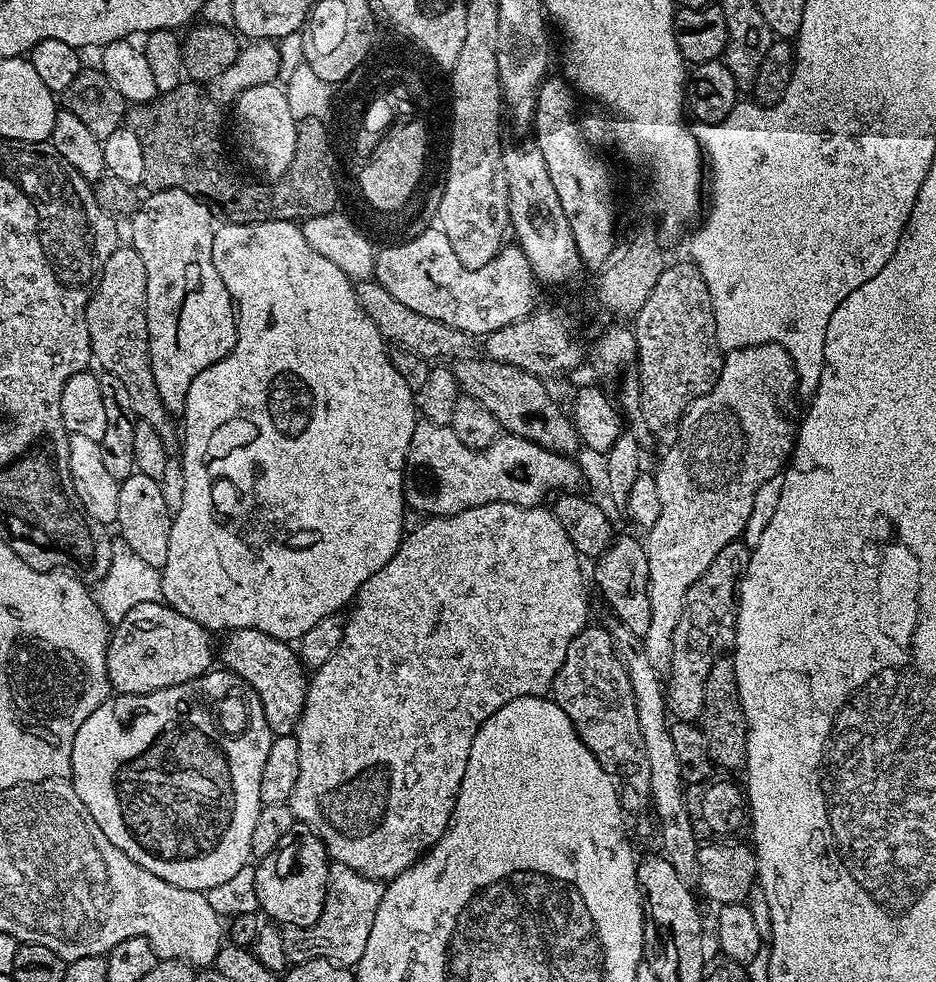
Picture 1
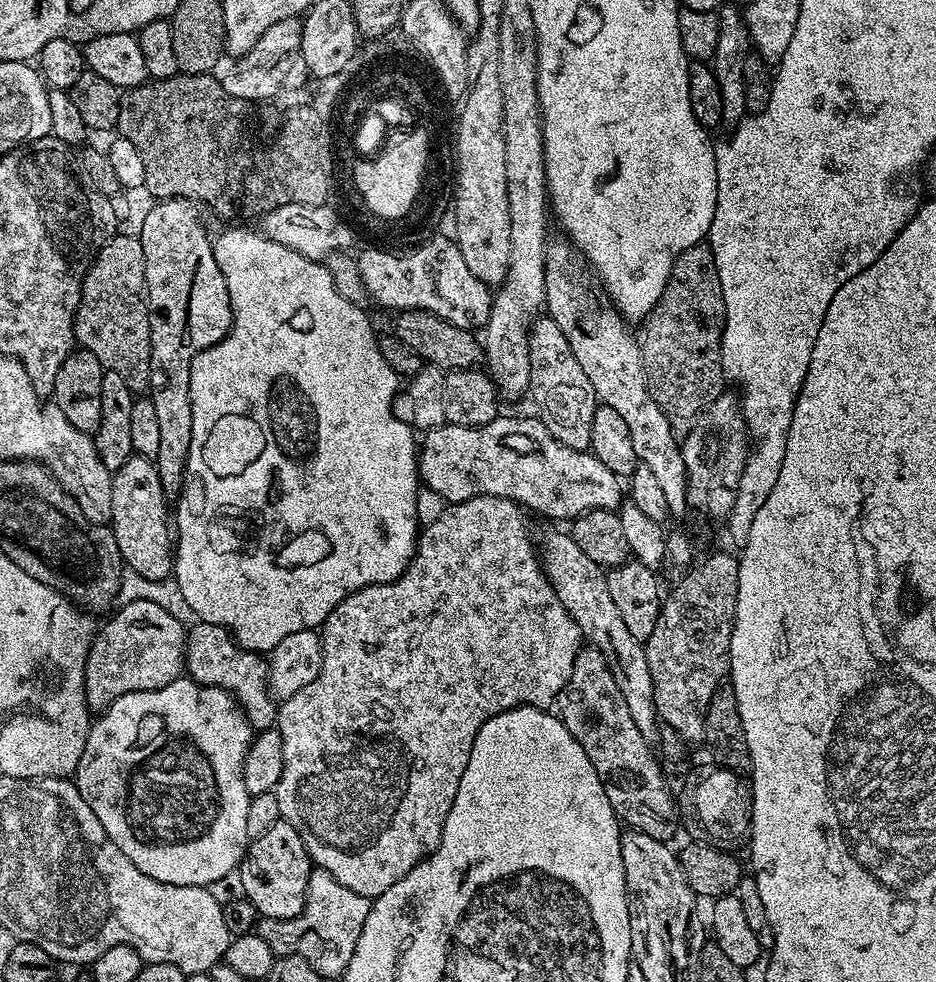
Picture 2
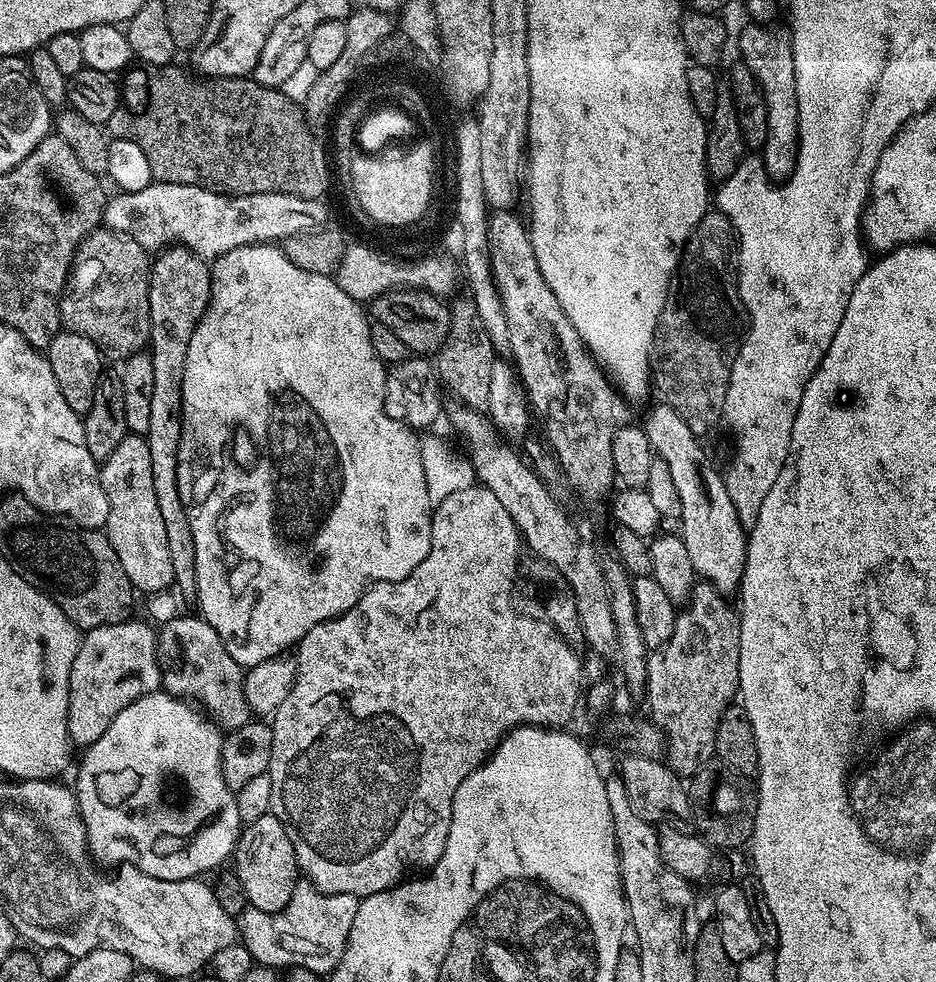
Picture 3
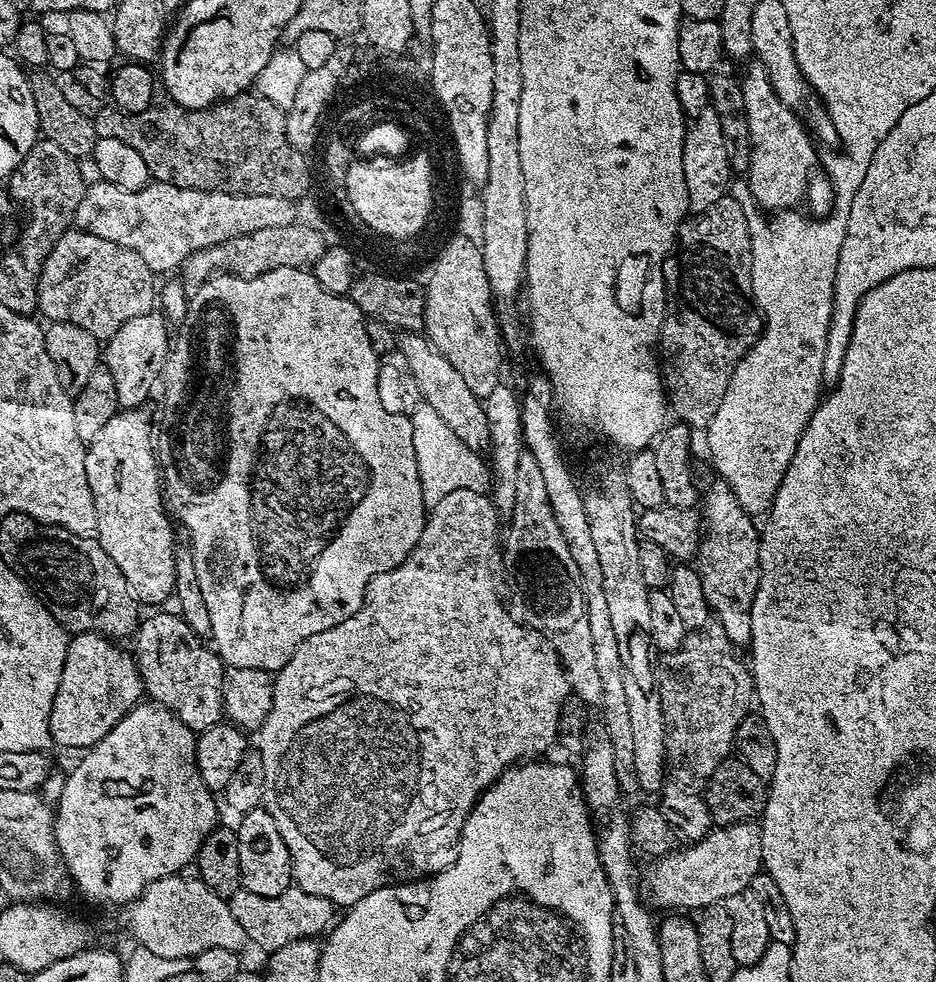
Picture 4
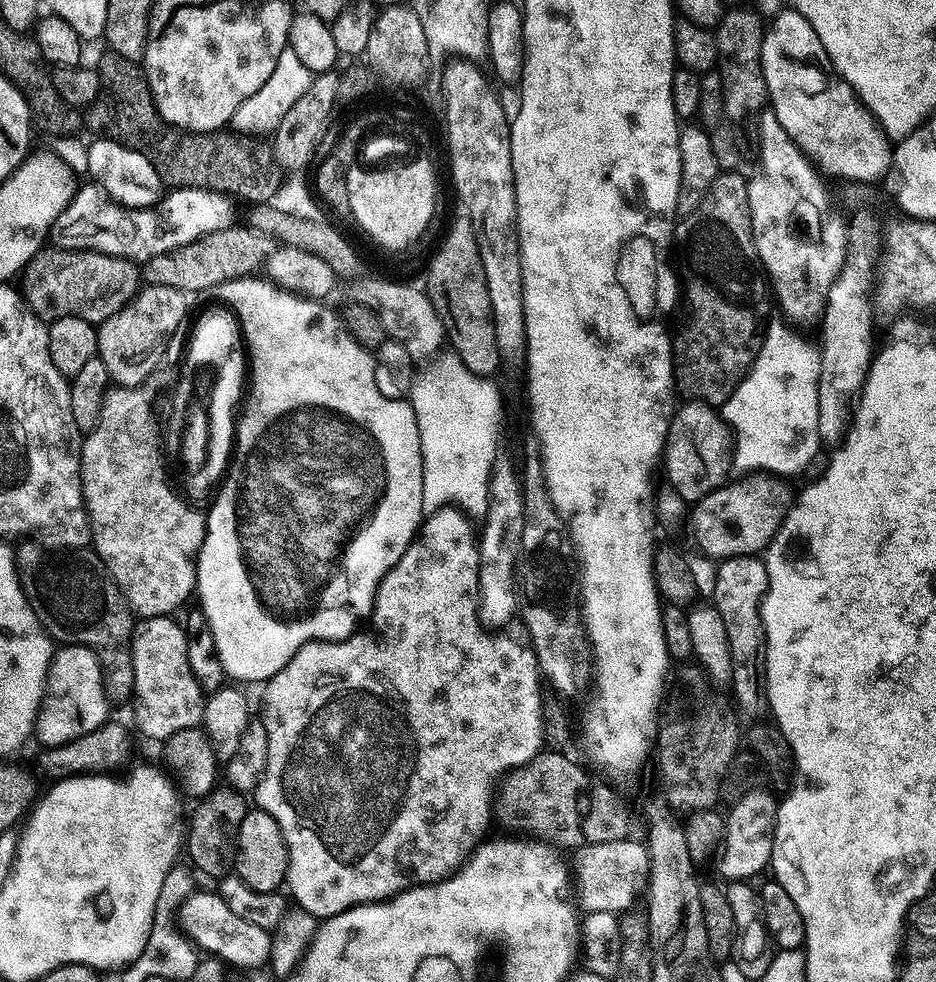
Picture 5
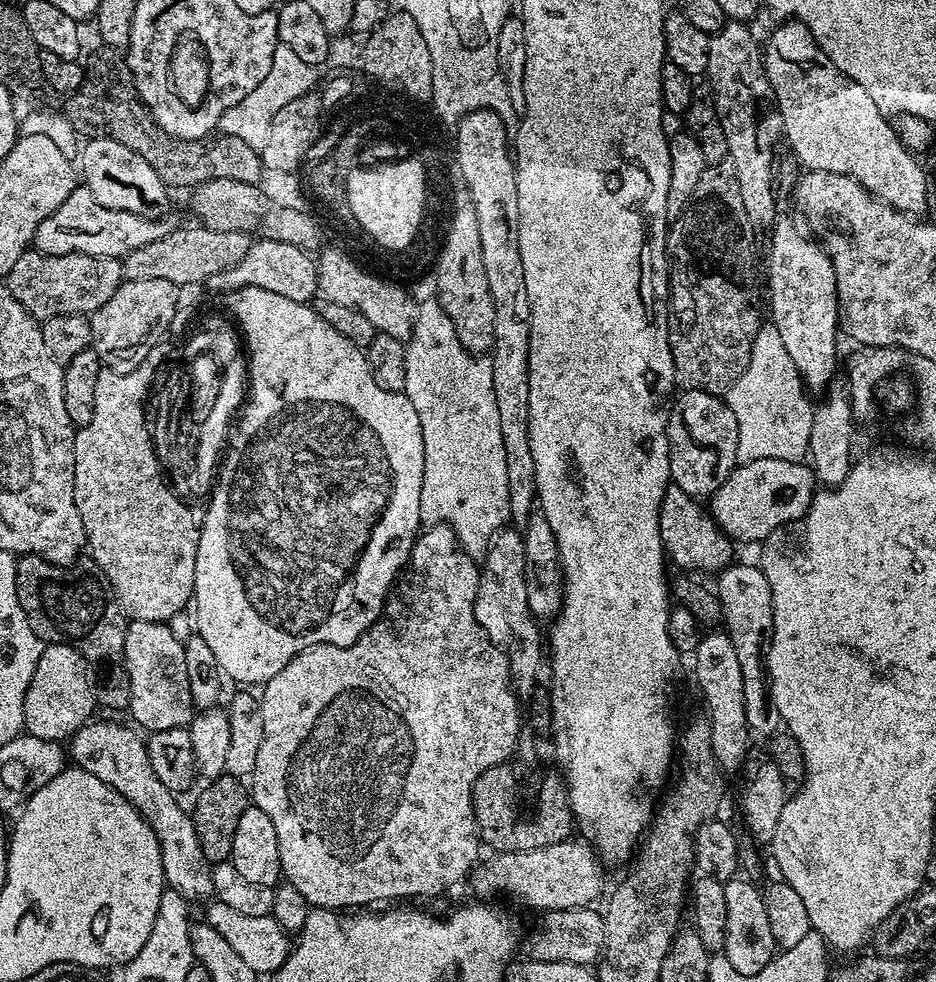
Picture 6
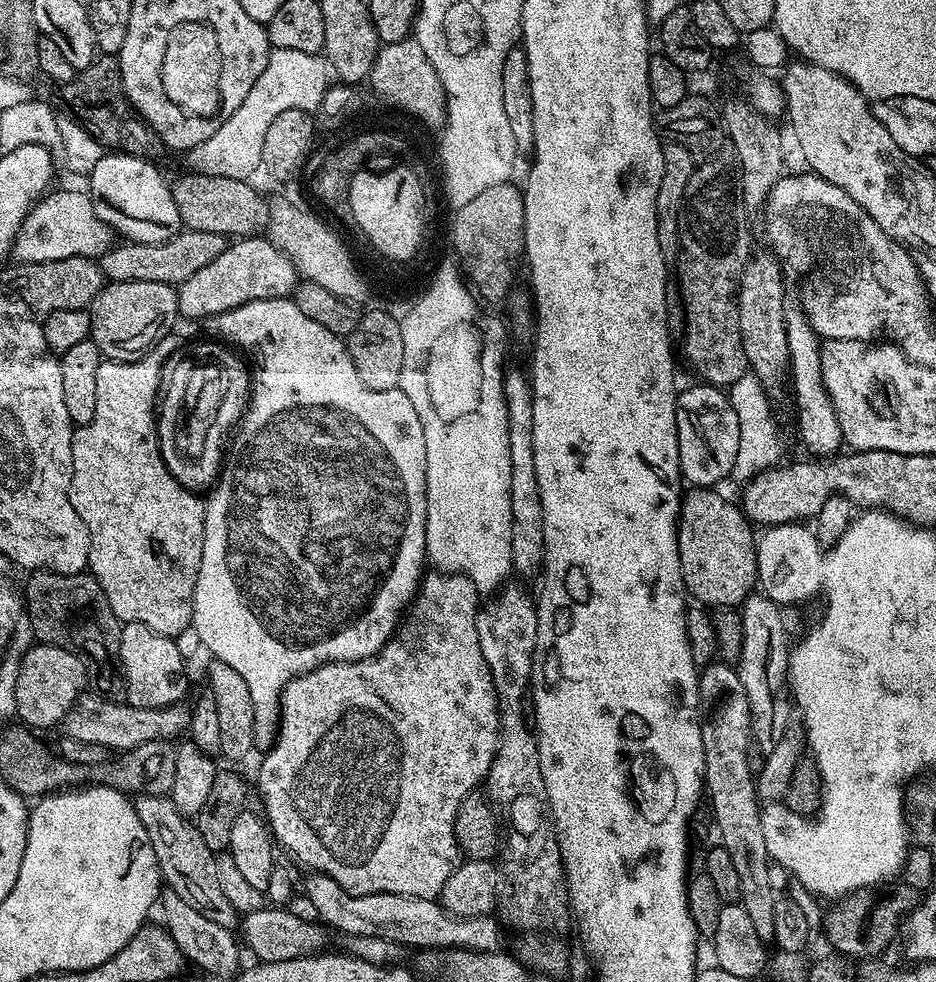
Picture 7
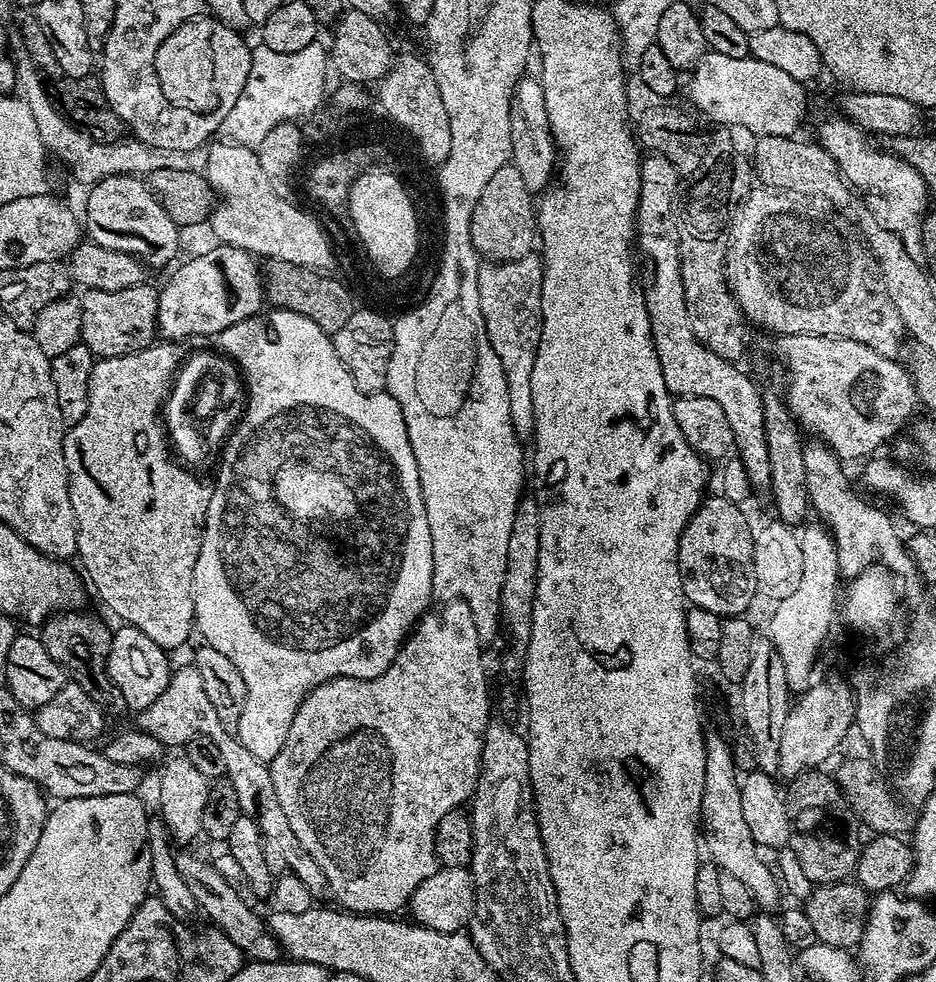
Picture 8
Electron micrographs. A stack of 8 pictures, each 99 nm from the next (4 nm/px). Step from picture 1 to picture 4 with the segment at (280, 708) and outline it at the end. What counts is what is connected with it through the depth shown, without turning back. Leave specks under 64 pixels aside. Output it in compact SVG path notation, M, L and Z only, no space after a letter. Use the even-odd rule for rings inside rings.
M163 610L153 612L156 612L153 616L145 615L141 619L140 627L137 628L134 637L136 665L140 668L140 677L144 683L147 699L174 713L193 734L205 732L210 726L219 724L225 719L224 674L226 665L201 637L194 634L194 630L190 630L190 626L186 626L182 617L168 614Z

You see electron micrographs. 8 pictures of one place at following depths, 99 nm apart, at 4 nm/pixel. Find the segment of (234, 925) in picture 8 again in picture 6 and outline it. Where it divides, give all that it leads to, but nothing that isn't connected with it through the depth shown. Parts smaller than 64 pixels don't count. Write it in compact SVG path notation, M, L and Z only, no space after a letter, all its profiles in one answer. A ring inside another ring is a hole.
M96 718L82 725L70 738L71 763L109 784L139 810L158 838L162 870L169 889L177 891L189 902L211 901L214 896L212 870L199 844L198 831L195 830L189 809L184 809L176 801L179 800L177 793L158 782L158 774L152 769L148 757L145 737L140 737L141 733L131 723L128 724L115 724L112 720Z

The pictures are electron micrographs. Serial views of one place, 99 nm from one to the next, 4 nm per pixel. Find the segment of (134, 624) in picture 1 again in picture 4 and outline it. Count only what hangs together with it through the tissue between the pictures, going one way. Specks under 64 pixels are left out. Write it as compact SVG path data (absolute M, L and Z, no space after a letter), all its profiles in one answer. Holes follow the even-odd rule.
M77 632L68 641L68 649L66 650L66 662L62 666L62 678L58 682L58 694L54 694L54 706L50 712L50 734L52 735L52 744L60 748L80 748L79 750L90 750L98 742L102 742L102 738L106 738L106 734L110 734L110 730L114 730L114 726L118 723L127 712L131 712L137 704L141 703L142 697L145 695L144 683L140 677L140 668L136 665L135 655L131 651L123 652L121 645L117 641L108 639L107 636L99 636L97 632Z

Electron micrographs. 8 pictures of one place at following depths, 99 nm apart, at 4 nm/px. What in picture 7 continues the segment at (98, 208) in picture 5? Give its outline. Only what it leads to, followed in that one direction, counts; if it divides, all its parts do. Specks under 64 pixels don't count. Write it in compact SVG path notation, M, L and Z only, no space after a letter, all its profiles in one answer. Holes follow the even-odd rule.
M52 190L41 196L36 205L26 214L12 243L10 256L15 263L37 264L75 256L99 258L113 243L114 233L102 222L102 218L98 218L92 205L93 199L87 191L56 191Z

